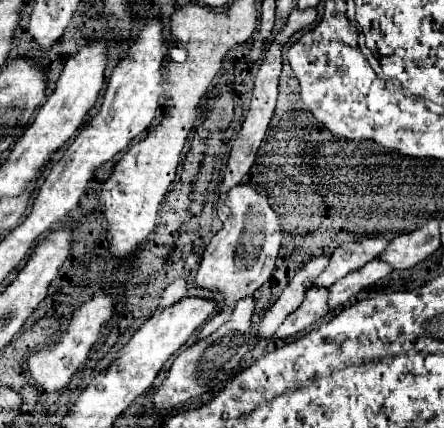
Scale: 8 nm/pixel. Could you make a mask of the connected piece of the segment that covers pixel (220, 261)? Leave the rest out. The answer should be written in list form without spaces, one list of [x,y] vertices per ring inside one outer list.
[[[240,183],[238,187],[230,189],[228,197],[226,197],[226,205],[230,207],[230,215],[224,221],[224,227],[208,243],[208,247],[202,255],[200,269],[194,279],[194,285],[198,285],[198,287],[220,289],[224,293],[224,309],[220,311],[218,317],[212,317],[212,321],[202,327],[196,341],[208,337],[222,323],[226,323],[230,319],[228,313],[232,313],[234,305],[242,297],[260,289],[270,279],[272,269],[276,267],[276,259],[278,259],[282,237],[284,237],[282,229],[280,229],[278,213],[270,207],[268,197],[264,193],[258,193],[256,189],[252,189],[252,185]]]

